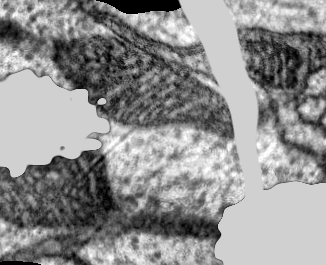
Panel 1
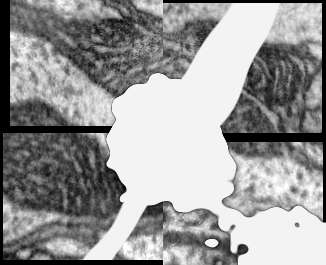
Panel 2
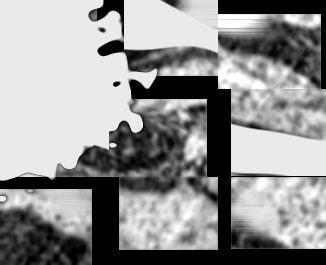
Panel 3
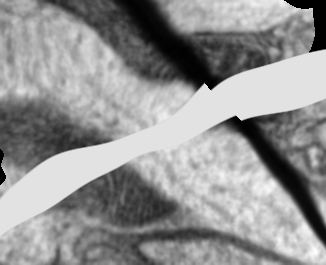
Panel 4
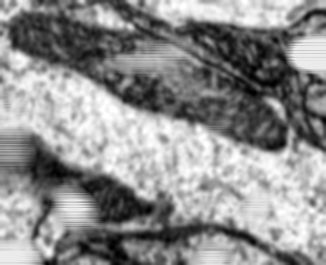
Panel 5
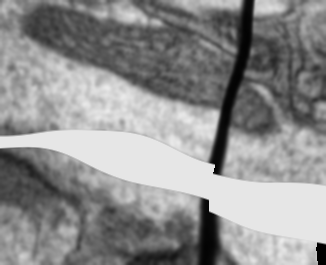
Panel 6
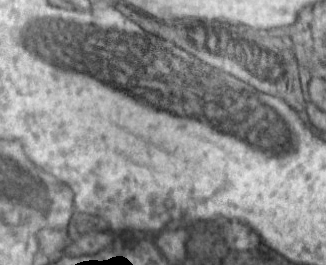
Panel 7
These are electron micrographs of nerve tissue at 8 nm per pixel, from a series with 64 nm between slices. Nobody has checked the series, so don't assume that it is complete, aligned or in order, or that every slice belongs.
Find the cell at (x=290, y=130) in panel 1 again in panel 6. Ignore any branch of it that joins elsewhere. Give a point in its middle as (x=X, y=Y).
(x=303, y=107)

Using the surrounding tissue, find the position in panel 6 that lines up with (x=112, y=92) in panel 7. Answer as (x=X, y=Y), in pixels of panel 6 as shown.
(x=132, y=84)

